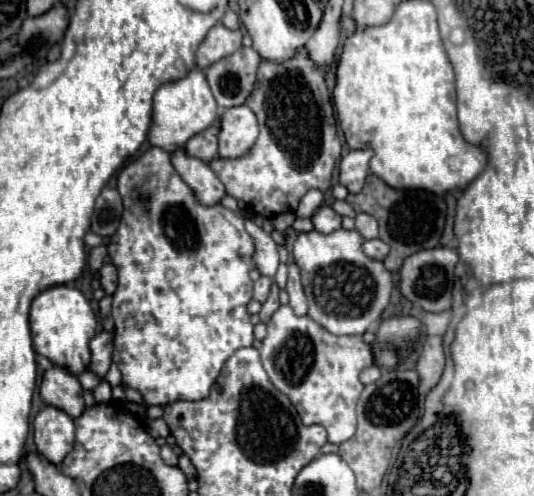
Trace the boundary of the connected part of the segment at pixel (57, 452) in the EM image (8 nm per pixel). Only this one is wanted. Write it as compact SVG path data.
M47 405L37 413L33 421L33 435L37 451L59 467L65 455L73 449L75 425L65 411Z

